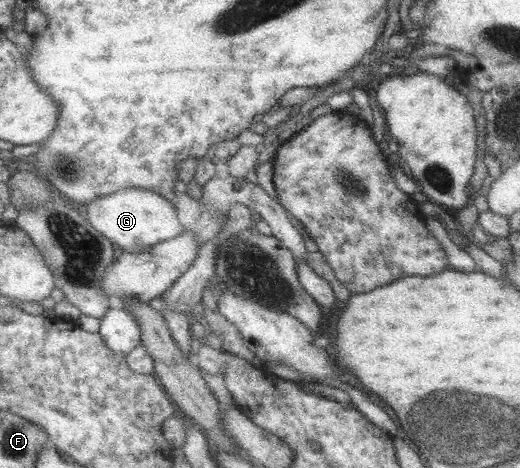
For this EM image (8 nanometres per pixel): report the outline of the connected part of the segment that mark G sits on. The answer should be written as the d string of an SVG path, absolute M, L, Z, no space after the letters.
M124 189L112 195L99 197L84 208L89 222L108 236L112 243L122 248L123 252L144 255L159 243L175 238L185 230L178 220L178 211L170 199L156 192L136 189Z

